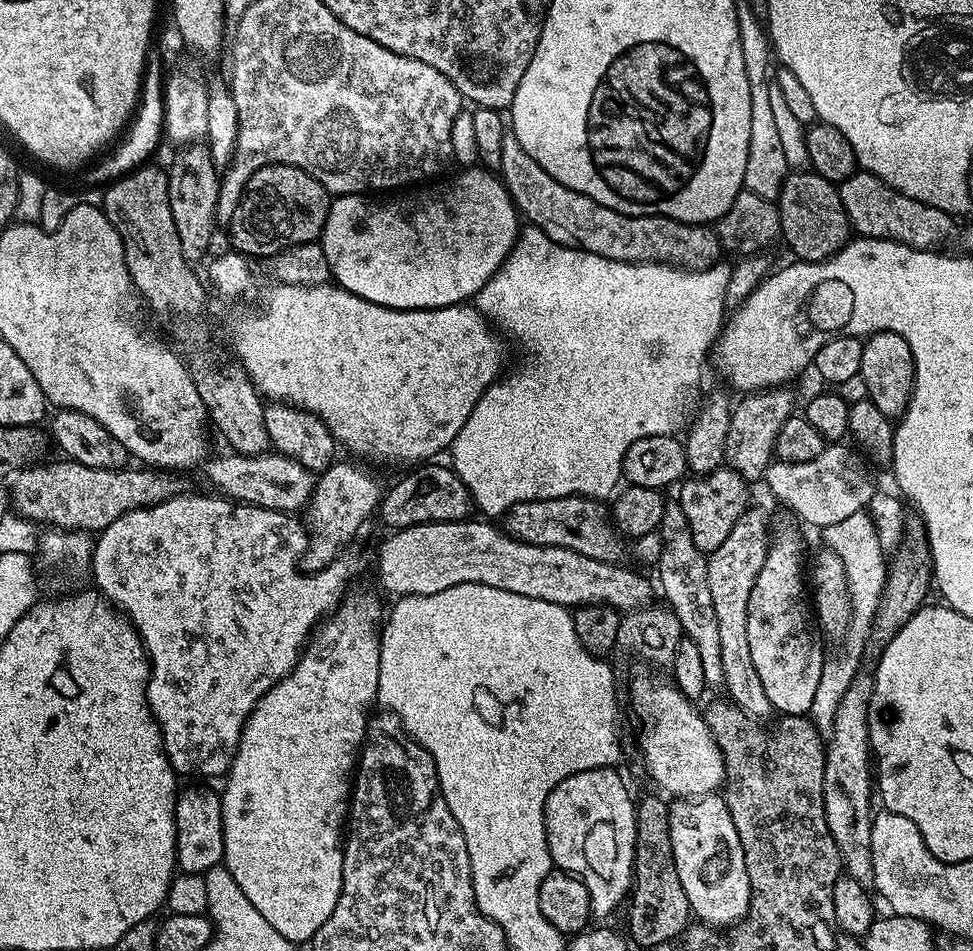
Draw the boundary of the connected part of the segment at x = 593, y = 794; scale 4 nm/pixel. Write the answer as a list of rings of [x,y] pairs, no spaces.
[[[615,767],[595,768],[568,776],[546,798],[544,803],[544,829],[552,863],[559,871],[576,876],[590,894],[593,917],[604,922],[608,915],[625,903],[632,887],[634,861],[636,859],[636,805],[634,796],[628,793],[622,777]]]

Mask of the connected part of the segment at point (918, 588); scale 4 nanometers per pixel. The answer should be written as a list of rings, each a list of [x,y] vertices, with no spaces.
[[[909,523],[903,536],[903,541],[895,551],[897,557],[891,559],[890,569],[885,578],[884,593],[873,618],[871,643],[883,646],[925,603],[928,596],[928,584],[933,583],[932,561],[928,551],[928,538],[923,523]]]

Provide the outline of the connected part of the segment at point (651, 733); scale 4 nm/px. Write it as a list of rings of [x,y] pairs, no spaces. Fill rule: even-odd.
[[[644,672],[632,680],[632,712],[640,723],[640,756],[644,759],[644,768],[648,771],[649,778],[667,795],[676,798],[711,795],[724,783],[724,759],[718,750],[718,742],[714,742],[701,709],[696,709],[692,705],[695,703],[683,696],[676,689],[675,683],[665,680],[652,672]]]

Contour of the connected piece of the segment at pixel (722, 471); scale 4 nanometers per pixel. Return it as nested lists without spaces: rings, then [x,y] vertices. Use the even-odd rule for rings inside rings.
[[[727,466],[715,468],[705,476],[693,475],[679,485],[678,503],[682,506],[682,514],[686,514],[686,522],[690,522],[690,534],[694,534],[694,546],[698,546],[698,550],[711,554],[726,542],[726,534],[734,530],[738,518],[742,518],[750,506],[748,488],[749,481]]]

